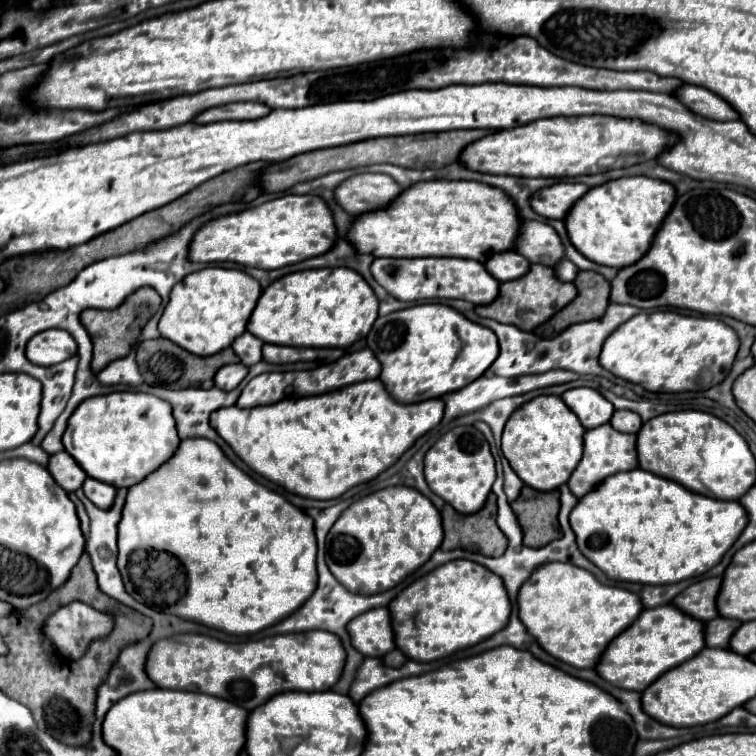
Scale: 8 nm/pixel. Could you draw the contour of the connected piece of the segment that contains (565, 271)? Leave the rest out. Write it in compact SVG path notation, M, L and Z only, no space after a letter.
M564 259L564 265L560 265L560 269L556 269L556 273L560 273L562 281L574 281L578 269L576 269L576 265L572 265L572 261Z

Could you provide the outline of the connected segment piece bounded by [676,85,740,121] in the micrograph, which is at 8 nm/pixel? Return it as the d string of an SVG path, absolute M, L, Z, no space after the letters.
M682 85L676 91L676 97L694 113L714 119L714 121L734 121L740 115L716 93L704 89L704 87L696 87L696 85Z

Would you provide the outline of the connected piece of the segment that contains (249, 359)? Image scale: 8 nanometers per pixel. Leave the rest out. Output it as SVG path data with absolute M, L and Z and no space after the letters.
M246 331L232 343L232 349L240 357L240 361L246 367L250 367L250 365L262 361L262 345L264 345L264 341L260 341L258 337L254 337L252 333Z

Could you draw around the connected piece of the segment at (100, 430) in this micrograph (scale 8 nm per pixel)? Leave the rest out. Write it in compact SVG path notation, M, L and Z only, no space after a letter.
M116 391L82 401L68 419L62 443L88 477L120 489L140 483L172 457L180 437L168 401L140 391Z

